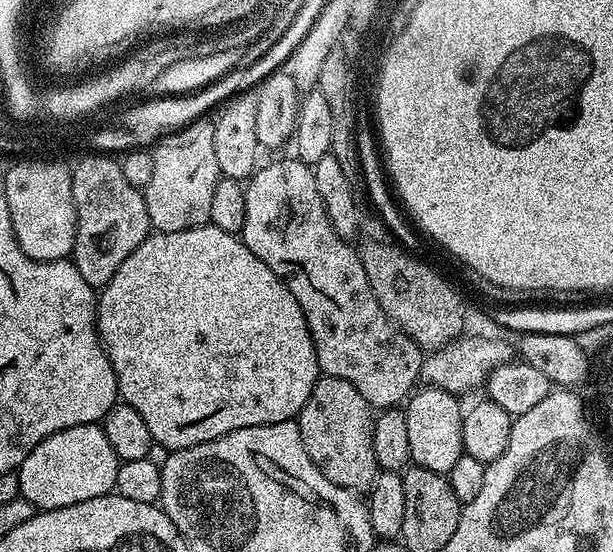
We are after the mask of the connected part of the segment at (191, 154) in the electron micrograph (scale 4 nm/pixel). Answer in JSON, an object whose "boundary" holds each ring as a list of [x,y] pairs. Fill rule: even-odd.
{"boundary":[[[203,117],[187,127],[174,130],[151,148],[154,157],[154,174],[150,185],[142,189],[146,213],[156,231],[178,233],[186,229],[203,227],[210,217],[210,201],[214,198],[214,185],[221,173],[218,156],[214,154],[214,122]]]}

